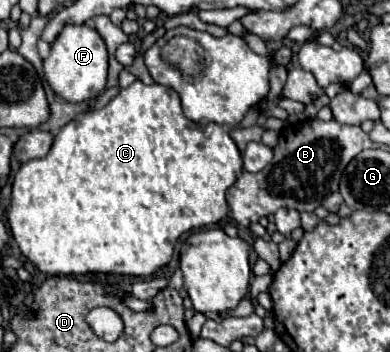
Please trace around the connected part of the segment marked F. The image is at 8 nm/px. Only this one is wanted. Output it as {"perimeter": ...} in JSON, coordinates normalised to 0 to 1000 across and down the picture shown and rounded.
{"perimeter":[[[218,68],[208,74],[167,74],[162,91],[146,102],[141,125],[131,131],[131,148],[121,170],[110,176],[115,222],[131,244],[131,256],[162,278],[167,290],[197,295],[233,284],[254,273],[269,256],[274,233],[274,136],[259,102],[249,102],[244,80],[228,80]]]}

